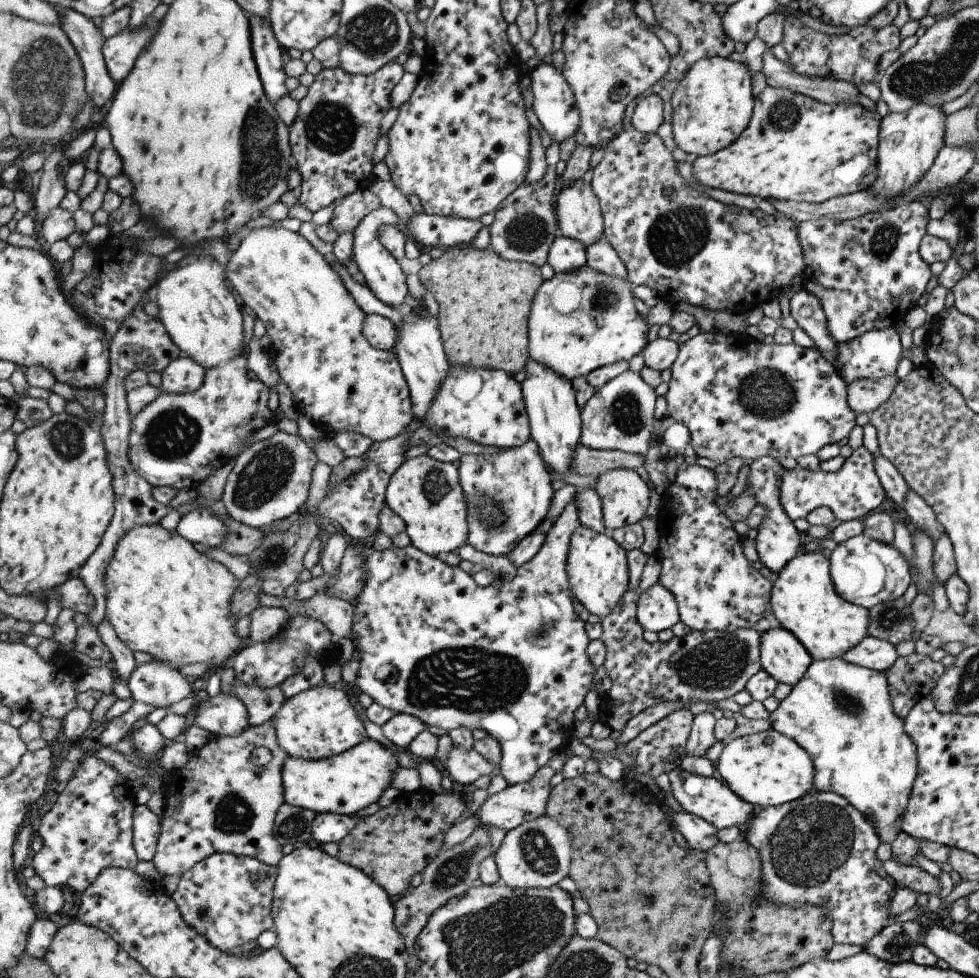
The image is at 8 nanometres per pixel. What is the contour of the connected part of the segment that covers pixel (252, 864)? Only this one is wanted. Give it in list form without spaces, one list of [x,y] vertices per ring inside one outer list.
[[[217,852],[183,874],[172,898],[183,912],[183,918],[199,932],[203,932],[213,946],[217,946],[227,954],[251,955],[259,948],[259,936],[267,930],[275,929],[274,915],[271,912],[274,909],[274,891],[278,873],[278,866],[269,866],[257,858]]]

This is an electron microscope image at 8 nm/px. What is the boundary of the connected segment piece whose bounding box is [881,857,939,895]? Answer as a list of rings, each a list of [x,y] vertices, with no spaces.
[[[892,857],[882,862],[882,865],[881,873],[892,878],[897,886],[907,886],[917,893],[937,895],[939,892],[939,880],[921,868],[899,864]]]

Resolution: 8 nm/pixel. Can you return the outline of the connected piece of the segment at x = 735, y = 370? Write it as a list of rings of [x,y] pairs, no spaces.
[[[701,332],[691,339],[682,339],[678,343],[678,352],[675,361],[672,363],[671,379],[669,382],[669,390],[666,398],[669,404],[668,415],[675,422],[685,424],[685,428],[689,430],[691,448],[695,452],[696,457],[706,458],[715,461],[717,464],[731,463],[737,461],[756,460],[757,458],[770,457],[789,457],[792,459],[801,458],[803,456],[815,455],[819,448],[833,444],[842,444],[853,429],[855,414],[848,408],[845,400],[846,384],[840,381],[831,368],[829,363],[822,358],[820,351],[816,347],[801,348],[791,342],[790,344],[777,345],[763,344],[746,337],[738,337],[736,334],[720,333],[720,332]]]

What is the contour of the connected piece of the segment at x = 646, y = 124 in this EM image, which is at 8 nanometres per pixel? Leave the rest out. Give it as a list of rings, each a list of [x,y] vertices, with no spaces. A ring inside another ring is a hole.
[[[659,94],[641,99],[632,115],[632,125],[643,134],[658,134],[664,124],[664,102]]]

